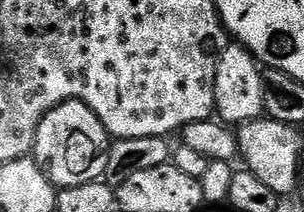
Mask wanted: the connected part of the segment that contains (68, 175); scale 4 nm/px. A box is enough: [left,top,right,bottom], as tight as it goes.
[33,101,109,189]

